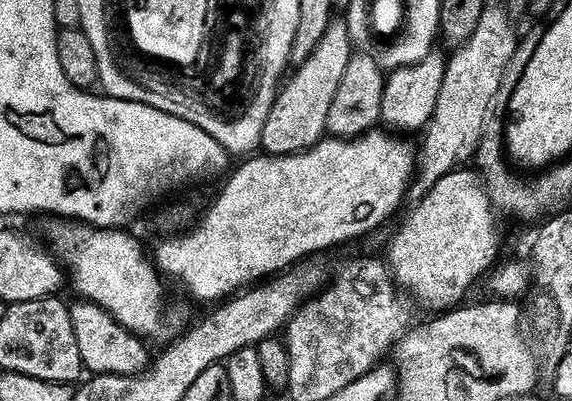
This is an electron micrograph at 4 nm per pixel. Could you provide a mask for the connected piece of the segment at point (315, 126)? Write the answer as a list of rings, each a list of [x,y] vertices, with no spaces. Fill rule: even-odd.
[[[339,17],[332,18],[325,33],[321,33],[317,45],[313,45],[313,51],[309,53],[307,60],[298,64],[294,68],[295,72],[292,70],[286,76],[288,79],[283,92],[272,98],[272,108],[269,109],[260,135],[260,144],[266,154],[292,155],[295,151],[312,147],[324,138],[329,105],[333,101],[333,93],[337,93],[341,73],[345,73],[345,65],[349,65],[349,57],[352,53],[351,32],[348,31],[346,22]]]

